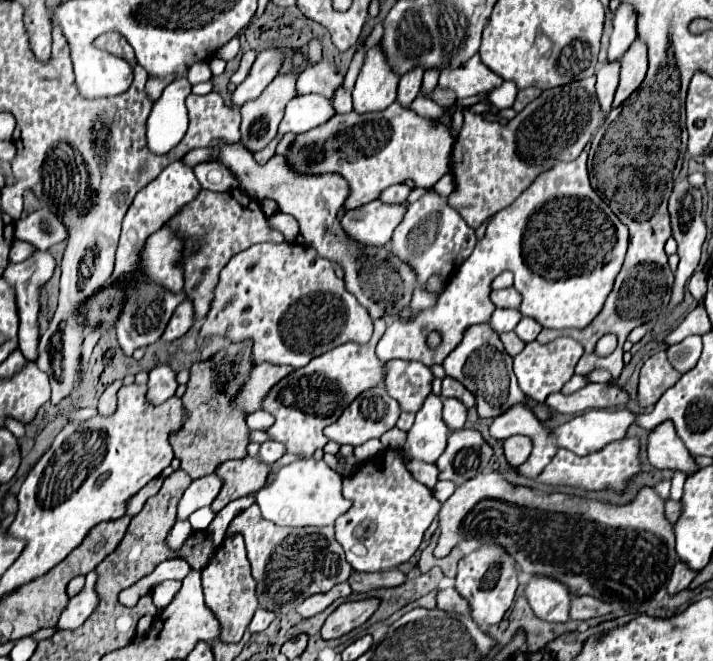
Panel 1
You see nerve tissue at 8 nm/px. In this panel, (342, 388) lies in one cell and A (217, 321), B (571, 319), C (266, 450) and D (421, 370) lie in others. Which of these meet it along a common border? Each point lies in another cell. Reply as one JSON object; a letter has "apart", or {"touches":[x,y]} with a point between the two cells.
{"A":{"touches":[338,346]},"B":{"touches":[377,343]},"C":{"touches":[279,442]},"D":{"touches":[384,371]}}

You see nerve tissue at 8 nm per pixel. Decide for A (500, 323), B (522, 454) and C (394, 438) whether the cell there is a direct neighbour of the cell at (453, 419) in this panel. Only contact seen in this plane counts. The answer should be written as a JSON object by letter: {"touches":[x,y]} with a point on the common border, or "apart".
{"A":"apart","B":"apart","C":"apart"}

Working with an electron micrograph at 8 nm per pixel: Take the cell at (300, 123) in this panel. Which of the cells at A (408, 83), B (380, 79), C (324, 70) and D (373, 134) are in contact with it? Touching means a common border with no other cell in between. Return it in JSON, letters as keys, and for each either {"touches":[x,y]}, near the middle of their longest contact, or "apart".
{"A":"apart","B":"apart","C":{"touches":[315,93]},"D":{"touches":[318,124]}}

